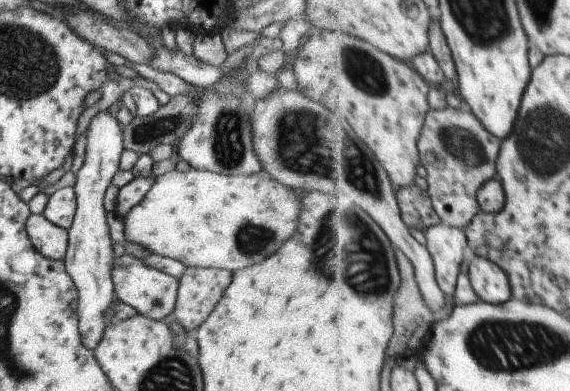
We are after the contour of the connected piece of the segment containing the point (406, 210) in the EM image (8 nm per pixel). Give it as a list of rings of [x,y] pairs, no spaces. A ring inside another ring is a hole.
[[[415,182],[412,186],[395,190],[395,196],[400,206],[400,216],[403,216],[403,221],[411,230],[416,229],[425,233],[431,226],[441,222],[429,192]]]

